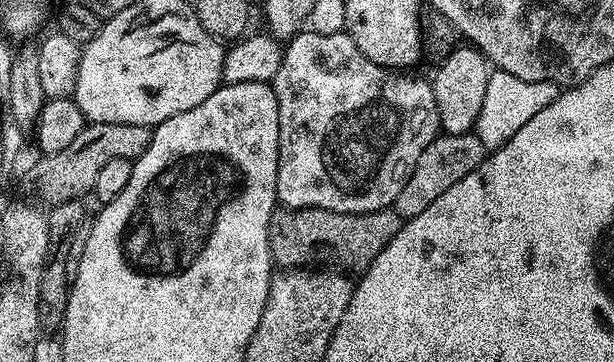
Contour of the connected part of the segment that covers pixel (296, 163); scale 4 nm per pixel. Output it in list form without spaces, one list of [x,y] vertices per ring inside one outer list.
[[[301,31],[283,50],[282,67],[270,82],[278,99],[280,132],[277,202],[288,211],[325,209],[339,213],[373,213],[395,206],[398,191],[406,187],[406,179],[410,179],[422,151],[441,132],[431,84],[366,59],[347,31],[334,35]]]

